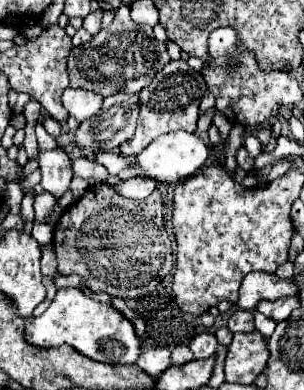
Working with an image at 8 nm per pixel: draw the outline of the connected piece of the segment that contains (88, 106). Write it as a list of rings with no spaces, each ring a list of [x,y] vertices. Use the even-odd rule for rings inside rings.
[[[67,89],[63,93],[63,107],[73,115],[79,123],[91,119],[95,113],[99,113],[99,107],[103,103],[103,97],[93,93],[93,91],[83,91],[83,89]]]

